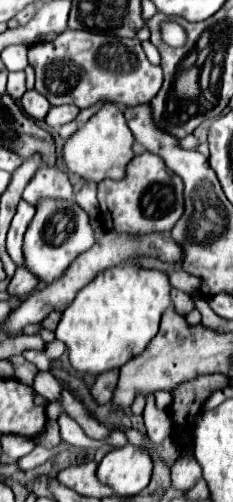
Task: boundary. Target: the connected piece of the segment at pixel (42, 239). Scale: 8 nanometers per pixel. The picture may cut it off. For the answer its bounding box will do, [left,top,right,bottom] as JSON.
[24,198,94,284]

